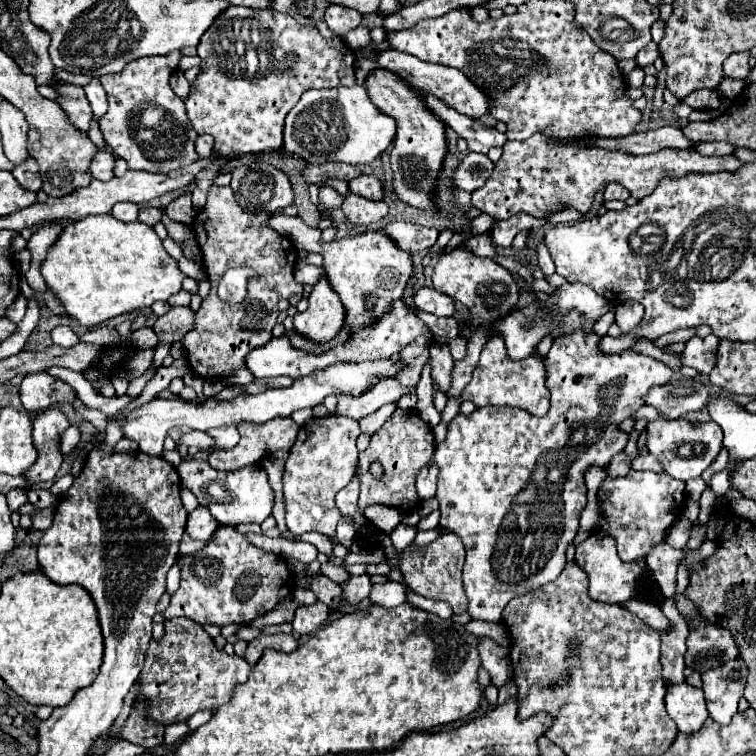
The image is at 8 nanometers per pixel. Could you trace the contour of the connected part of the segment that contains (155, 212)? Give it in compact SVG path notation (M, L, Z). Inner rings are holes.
M144 207L140 209L138 213L138 221L146 223L146 225L156 225L160 221L160 215L162 215L162 209L156 209L156 207Z

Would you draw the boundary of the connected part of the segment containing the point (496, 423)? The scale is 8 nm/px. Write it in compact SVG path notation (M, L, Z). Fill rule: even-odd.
M572 333L570 337L558 337L546 357L546 389L550 391L550 409L544 417L534 417L522 409L514 407L480 407L472 415L456 415L450 425L446 439L436 447L434 463L440 469L438 473L438 493L436 499L440 501L442 521L440 525L448 531L462 537L462 543L466 547L466 563L464 563L464 589L468 595L468 613L472 619L484 619L484 621L500 621L502 609L508 605L510 599L516 595L526 595L550 581L554 581L564 565L566 565L566 549L572 543L572 539L578 533L580 513L586 507L586 483L584 483L584 471L592 465L606 467L610 459L620 453L628 443L628 433L618 431L618 423L626 417L630 417L638 407L642 407L642 397L648 393L654 385L664 385L672 377L672 369L664 365L662 361L656 361L654 357L636 353L636 351L622 351L616 355L602 355L598 349L600 337L596 333L590 333L590 337L582 337L582 333Z

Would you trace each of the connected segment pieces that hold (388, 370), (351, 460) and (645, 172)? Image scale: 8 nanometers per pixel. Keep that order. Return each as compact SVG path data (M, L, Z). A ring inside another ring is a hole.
M340 361L330 365L328 369L314 371L302 379L296 379L290 387L284 389L268 389L258 395L238 395L230 401L224 399L206 399L204 403L190 403L190 401L178 401L178 399L154 399L146 403L140 409L134 409L128 413L122 421L124 437L134 439L140 445L142 453L148 455L162 455L162 445L166 439L166 433L172 427L190 427L196 431L208 431L212 427L224 427L224 425L238 425L238 423L266 423L276 417L290 417L294 411L304 407L316 407L324 403L328 395L350 395L360 397L374 385L378 385L382 379L396 379L396 375L406 365L402 361L364 361L364 363L348 363Z
M326 415L320 419L310 419L300 427L298 439L290 449L290 457L284 469L286 525L294 535L302 535L308 531L322 533L328 539L336 535L340 511L334 503L334 497L354 477L354 465L358 461L358 435L358 421L346 415Z
M536 133L526 141L506 141L502 157L494 165L492 177L472 193L472 203L480 211L494 219L508 219L514 213L530 213L532 217L544 217L556 211L560 203L588 213L596 191L610 181L620 181L636 199L650 195L662 177L684 177L688 173L736 173L742 161L734 155L726 157L704 157L698 151L662 149L652 155L630 155L624 151L606 151L594 147L572 145L550 145L550 137Z

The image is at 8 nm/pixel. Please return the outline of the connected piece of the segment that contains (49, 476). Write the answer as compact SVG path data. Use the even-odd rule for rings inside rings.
M48 407L32 421L32 439L38 459L22 473L26 483L20 489L28 489L36 483L46 483L56 477L63 462L62 453L58 453L58 437L64 429L68 429L68 425L68 417L58 407Z

